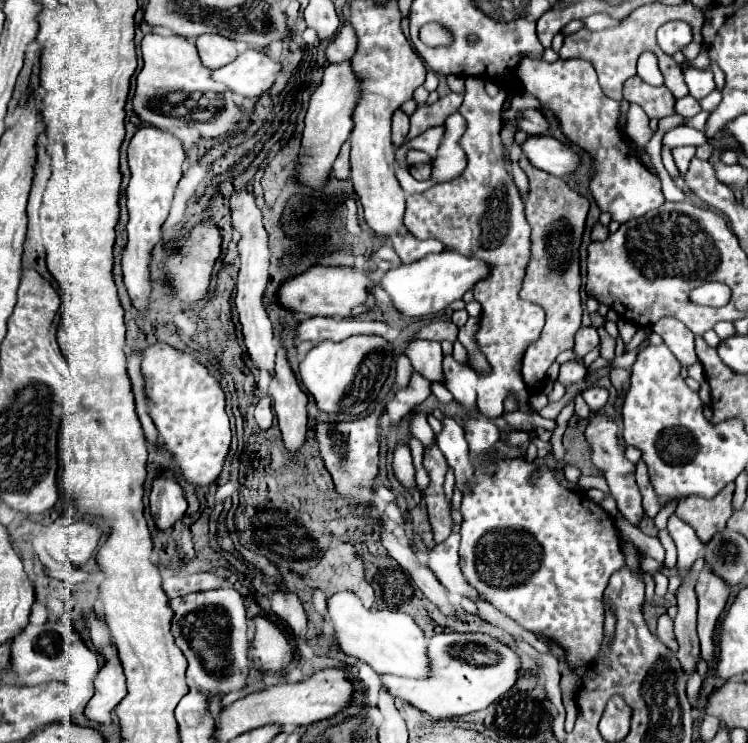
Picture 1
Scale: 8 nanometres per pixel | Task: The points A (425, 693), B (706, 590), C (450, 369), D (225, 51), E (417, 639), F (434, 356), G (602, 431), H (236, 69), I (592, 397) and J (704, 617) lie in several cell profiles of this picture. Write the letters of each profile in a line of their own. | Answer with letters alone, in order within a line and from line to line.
A
B J
C
D
E
F
G
H
I

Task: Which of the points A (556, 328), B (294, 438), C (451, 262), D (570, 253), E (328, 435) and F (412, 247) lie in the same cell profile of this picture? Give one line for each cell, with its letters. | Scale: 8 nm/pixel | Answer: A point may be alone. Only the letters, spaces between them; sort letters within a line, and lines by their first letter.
A D
B
C
E
F

